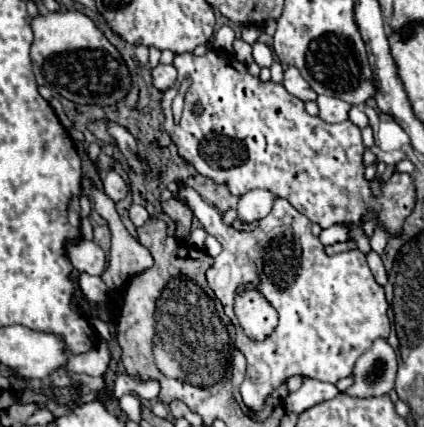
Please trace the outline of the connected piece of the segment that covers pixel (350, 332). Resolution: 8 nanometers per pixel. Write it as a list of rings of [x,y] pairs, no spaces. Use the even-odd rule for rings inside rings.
[[[178,181],[178,199],[192,209],[194,217],[198,217],[202,227],[212,237],[216,237],[222,245],[220,255],[214,257],[214,263],[206,271],[206,281],[208,281],[208,287],[224,305],[226,315],[232,319],[238,333],[236,349],[240,349],[248,361],[246,377],[240,387],[244,405],[248,409],[262,411],[266,397],[276,387],[280,387],[282,383],[286,383],[290,377],[296,377],[296,375],[326,381],[326,383],[338,383],[340,379],[350,377],[350,371],[354,369],[358,355],[362,355],[362,351],[366,351],[374,339],[388,337],[390,319],[388,319],[388,303],[384,297],[384,287],[378,285],[374,275],[370,273],[364,253],[360,253],[358,249],[350,249],[336,255],[328,255],[320,239],[312,233],[312,221],[306,215],[298,213],[286,199],[276,199],[276,205],[272,207],[270,215],[264,217],[254,231],[236,231],[234,227],[226,225],[222,221],[220,211],[208,205],[190,185],[182,181]],[[238,287],[258,291],[278,313],[276,329],[262,343],[250,339],[242,331],[234,315],[234,295]]]

